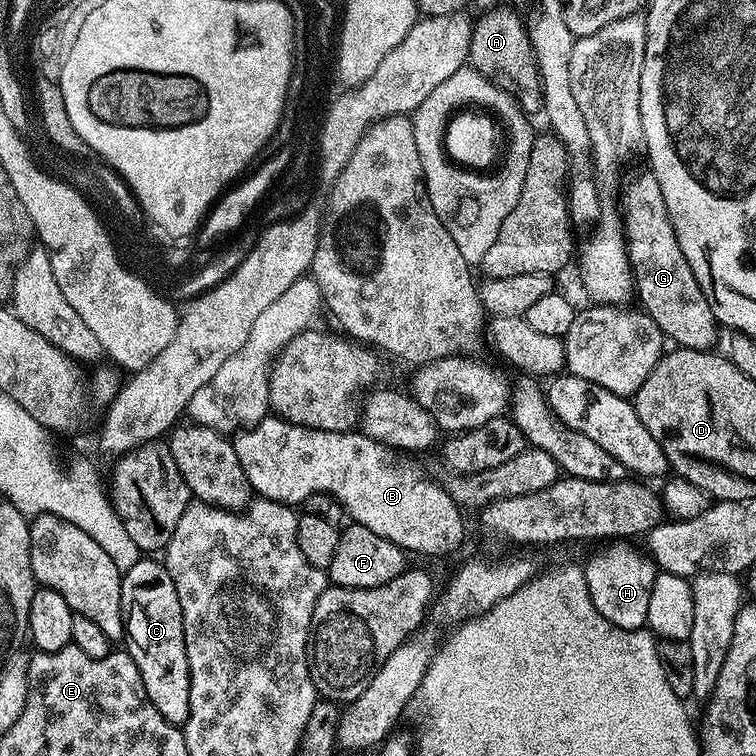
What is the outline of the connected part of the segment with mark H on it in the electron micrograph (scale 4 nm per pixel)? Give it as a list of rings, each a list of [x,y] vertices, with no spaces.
[[[609,543],[597,556],[583,565],[586,586],[594,602],[594,610],[606,618],[615,628],[630,630],[647,625],[646,610],[650,610],[650,590],[656,580],[658,569],[643,551],[631,548],[631,543]]]

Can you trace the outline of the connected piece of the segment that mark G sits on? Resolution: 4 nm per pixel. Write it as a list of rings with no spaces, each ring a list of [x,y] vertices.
[[[644,170],[641,176],[634,177],[625,186],[620,208],[624,245],[628,247],[634,296],[637,301],[640,299],[639,307],[658,322],[662,334],[673,345],[703,352],[715,349],[718,325],[710,310],[710,302],[706,294],[702,294],[702,286],[698,286],[698,278],[694,278],[694,270],[690,270],[682,246],[678,246],[666,210],[666,198],[662,198],[662,186],[658,186],[658,178],[654,178],[651,170]]]

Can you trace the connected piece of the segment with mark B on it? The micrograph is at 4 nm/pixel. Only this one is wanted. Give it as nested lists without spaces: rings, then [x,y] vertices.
[[[269,414],[253,428],[235,433],[231,441],[234,454],[238,454],[238,462],[242,462],[242,470],[246,470],[246,478],[257,497],[279,504],[300,506],[311,495],[324,492],[336,497],[348,512],[352,523],[366,526],[366,530],[374,530],[374,534],[381,538],[390,538],[390,542],[399,548],[409,553],[417,552],[420,556],[448,556],[458,551],[464,540],[465,513],[454,502],[447,487],[443,483],[435,484],[422,469],[399,460],[404,458],[374,438],[365,436],[363,431],[327,432],[291,424],[281,416]]]

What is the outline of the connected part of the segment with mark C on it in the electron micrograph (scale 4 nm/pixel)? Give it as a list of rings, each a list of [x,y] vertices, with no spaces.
[[[142,558],[130,566],[120,577],[122,586],[122,610],[124,611],[124,635],[126,651],[131,656],[134,666],[142,674],[142,682],[146,686],[146,694],[154,706],[158,706],[158,714],[177,726],[182,726],[190,714],[190,666],[186,658],[186,638],[182,626],[182,602],[178,602],[178,590],[174,590],[174,578],[166,570],[166,566],[156,558]]]

